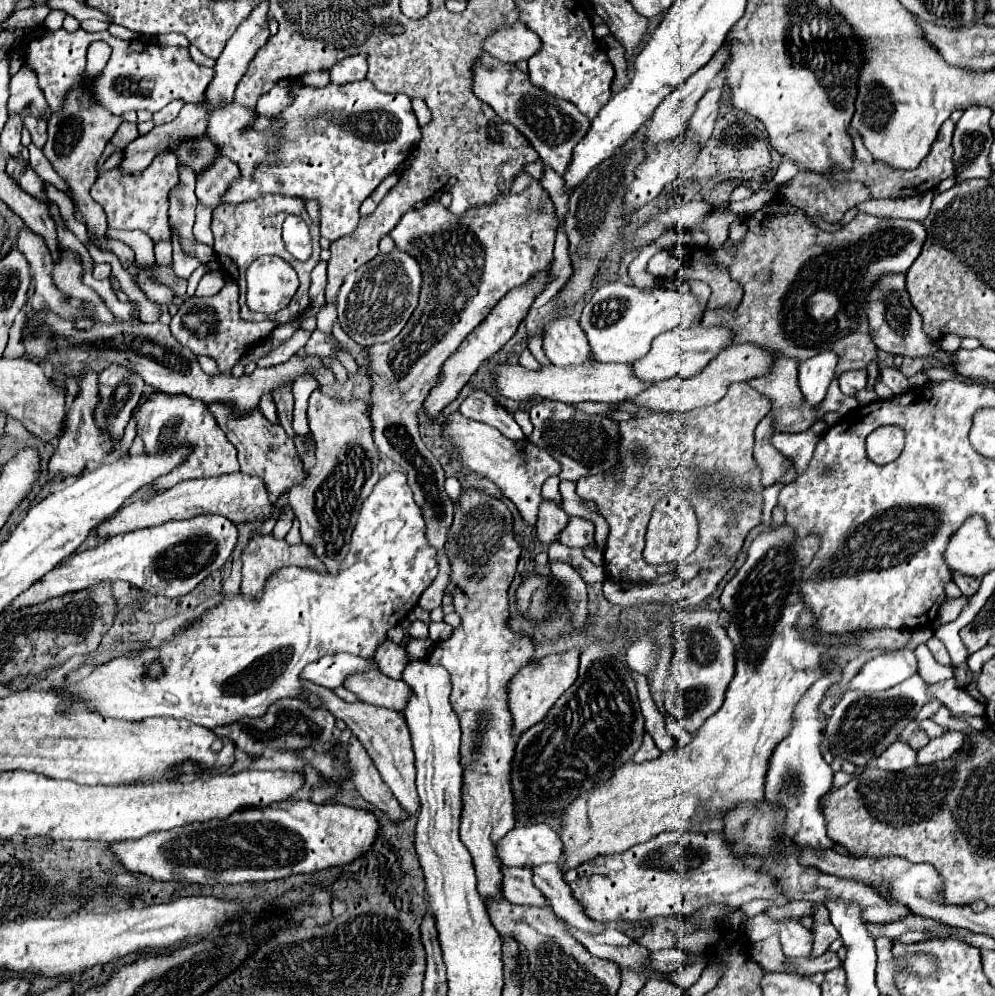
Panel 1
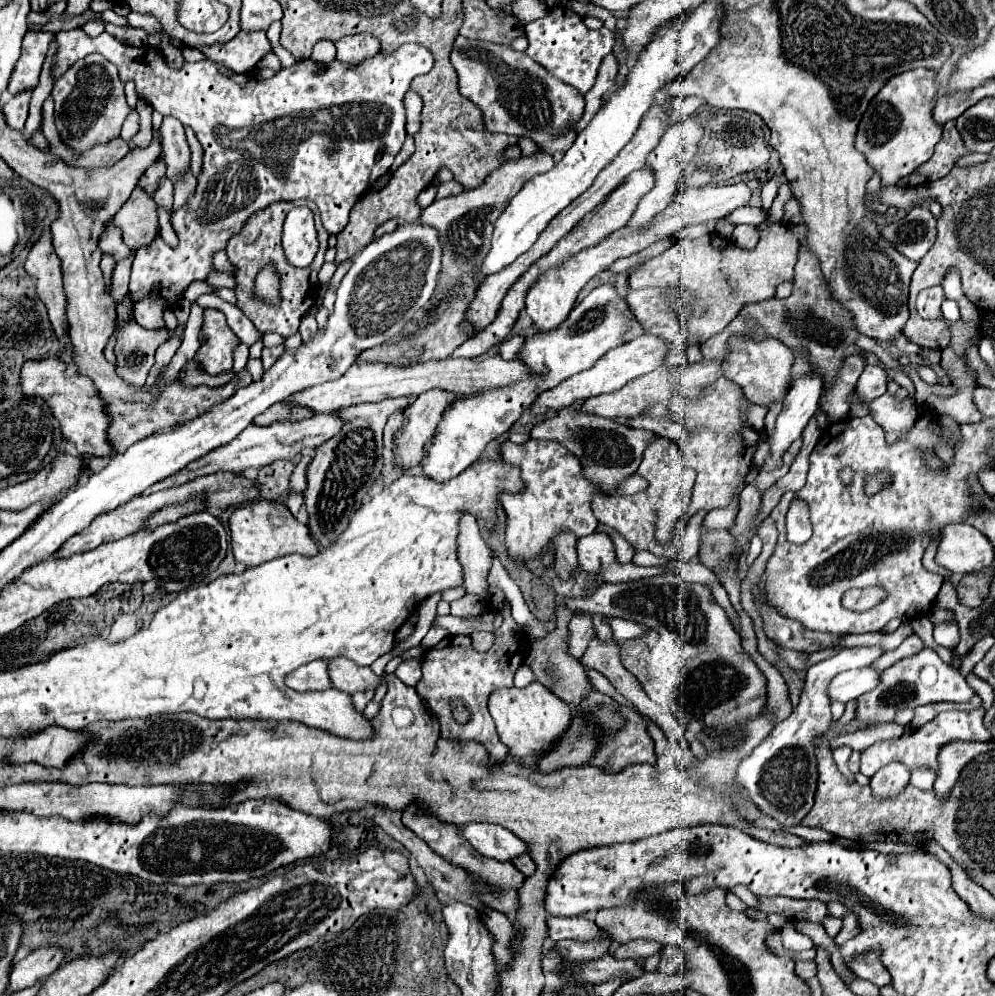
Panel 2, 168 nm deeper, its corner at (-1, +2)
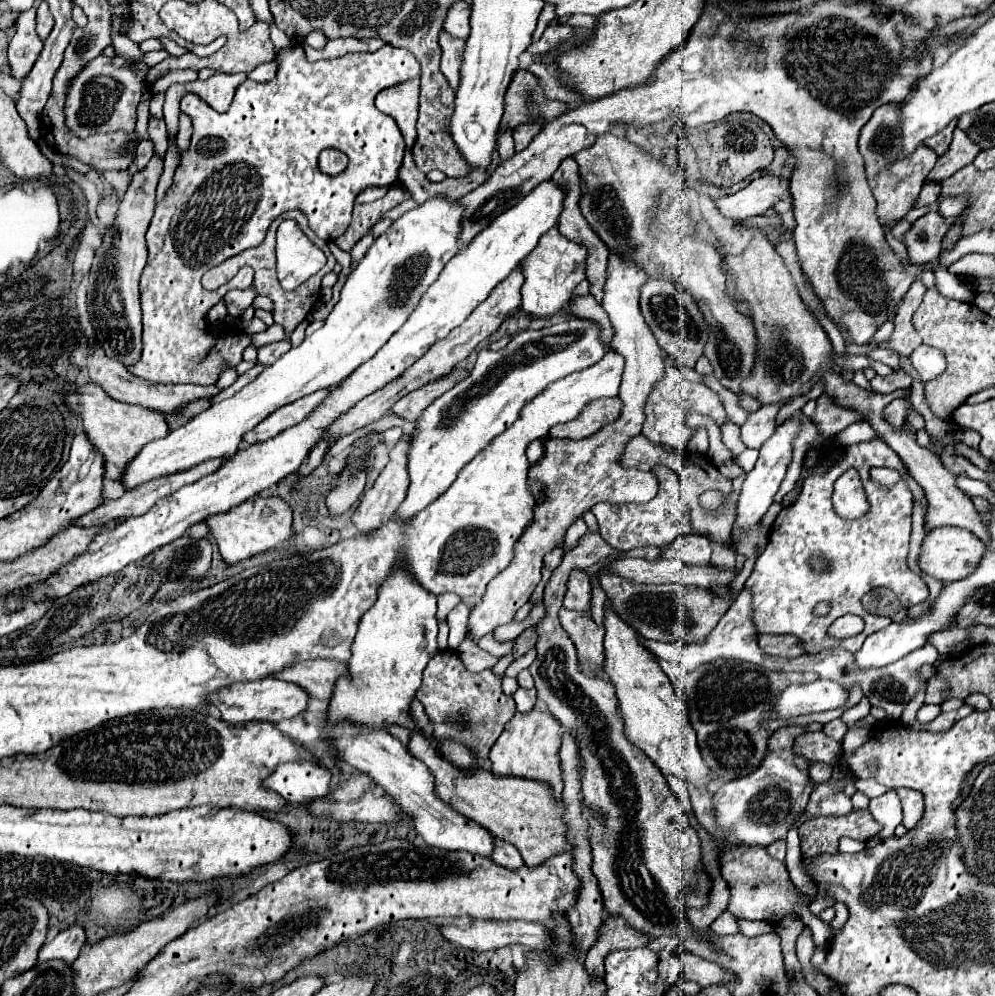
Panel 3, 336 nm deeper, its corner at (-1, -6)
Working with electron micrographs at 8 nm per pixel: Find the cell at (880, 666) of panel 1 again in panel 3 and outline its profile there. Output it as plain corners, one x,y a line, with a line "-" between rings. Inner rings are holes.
819,679
809,685
789,685
775,703
777,717
795,717
827,709
841,709
849,699
849,689
835,681

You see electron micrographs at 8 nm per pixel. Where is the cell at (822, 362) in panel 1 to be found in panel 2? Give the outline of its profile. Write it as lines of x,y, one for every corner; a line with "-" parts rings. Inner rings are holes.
807,375
795,381
783,401
783,411
775,421
775,431
767,437
769,455
761,463
759,471
773,471
783,465
783,453
795,439
801,437
805,425
817,411
821,391
819,375

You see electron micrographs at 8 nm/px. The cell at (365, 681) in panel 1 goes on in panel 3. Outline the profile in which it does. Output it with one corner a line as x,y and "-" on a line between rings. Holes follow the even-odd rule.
303,661
297,665
291,665
291,669
285,669
279,679
295,681
303,689
307,689
313,697
329,703
331,693
335,689
335,683
347,673
347,665
339,661

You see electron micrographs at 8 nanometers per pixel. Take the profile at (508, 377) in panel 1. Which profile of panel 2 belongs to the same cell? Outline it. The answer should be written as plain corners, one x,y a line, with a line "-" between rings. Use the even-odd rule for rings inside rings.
499,355
489,359
435,359
415,365
385,365
385,363
355,363
347,369
345,375
341,375
335,381
321,383
309,389
303,389
301,393
295,393
287,397
287,405
293,407
307,407
313,413
333,413
351,405
369,403
369,401
383,401
387,397
417,397
429,389
443,389
459,395
473,395
483,389
495,389
509,383
517,383
523,377
527,377
527,367
519,361
505,361

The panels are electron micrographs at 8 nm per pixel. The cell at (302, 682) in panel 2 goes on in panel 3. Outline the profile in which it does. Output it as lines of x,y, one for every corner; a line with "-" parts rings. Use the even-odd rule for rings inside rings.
267,677
263,681
245,681
239,685
231,685
219,693
211,695
211,705
215,705
221,711
221,719
227,723
247,723
247,721
281,721
295,717
307,709
309,693
297,683
281,681

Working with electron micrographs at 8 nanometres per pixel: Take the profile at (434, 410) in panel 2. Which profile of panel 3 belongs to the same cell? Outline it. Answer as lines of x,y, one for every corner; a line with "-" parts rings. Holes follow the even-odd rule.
413,433
405,435
399,439
399,443
391,449
389,457
391,461
387,463
387,467
381,471
381,475
377,477
375,485
371,489
365,491
363,499
361,499
361,505
359,509
355,511
353,515
353,523
357,525
359,533
371,533
373,529
377,529
379,525
387,523
391,513
395,513
399,509
399,505
403,503
405,495
407,495
407,487
409,487
409,473
407,473
407,453
409,453
409,445
411,445
411,439
413,439

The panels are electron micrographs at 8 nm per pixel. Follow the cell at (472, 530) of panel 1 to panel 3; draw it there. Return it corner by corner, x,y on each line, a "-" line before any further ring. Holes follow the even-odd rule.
439,651
423,671
423,683
417,689
417,699
423,703
425,713
433,723
435,739
451,739
467,745
477,759
489,759
489,749
503,731
503,725
515,715
513,695
505,695
501,689
501,679
491,669
471,673
465,669
459,653
455,651
-
465,713
471,721
471,729
467,733
459,733
453,725
445,723
449,715

